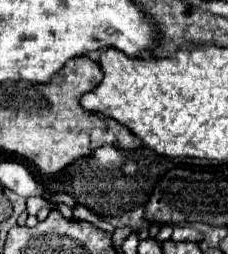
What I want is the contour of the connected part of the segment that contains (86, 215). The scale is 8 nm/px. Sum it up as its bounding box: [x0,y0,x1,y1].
[73,204,114,237]

